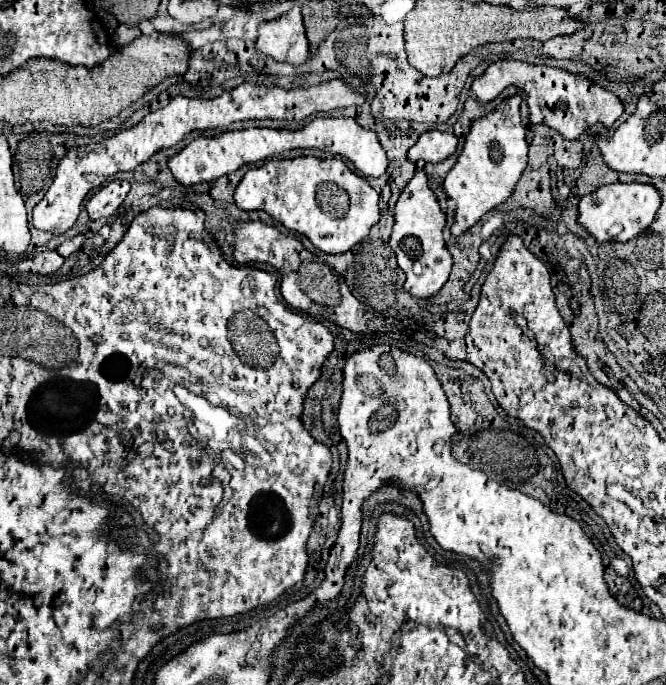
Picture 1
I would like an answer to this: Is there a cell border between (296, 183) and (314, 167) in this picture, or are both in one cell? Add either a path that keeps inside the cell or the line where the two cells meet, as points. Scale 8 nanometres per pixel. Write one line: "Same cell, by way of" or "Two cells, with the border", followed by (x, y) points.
Same cell, by way of (304, 174)

